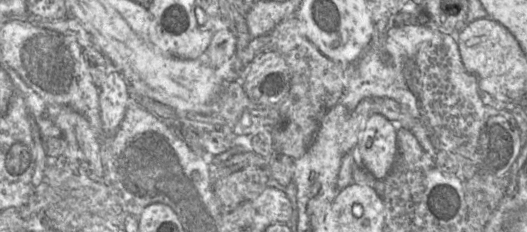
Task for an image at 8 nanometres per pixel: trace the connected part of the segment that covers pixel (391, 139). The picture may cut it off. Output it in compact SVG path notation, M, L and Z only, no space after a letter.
M373 113L359 137L358 149L364 168L376 179L386 178L397 155L398 126Z

